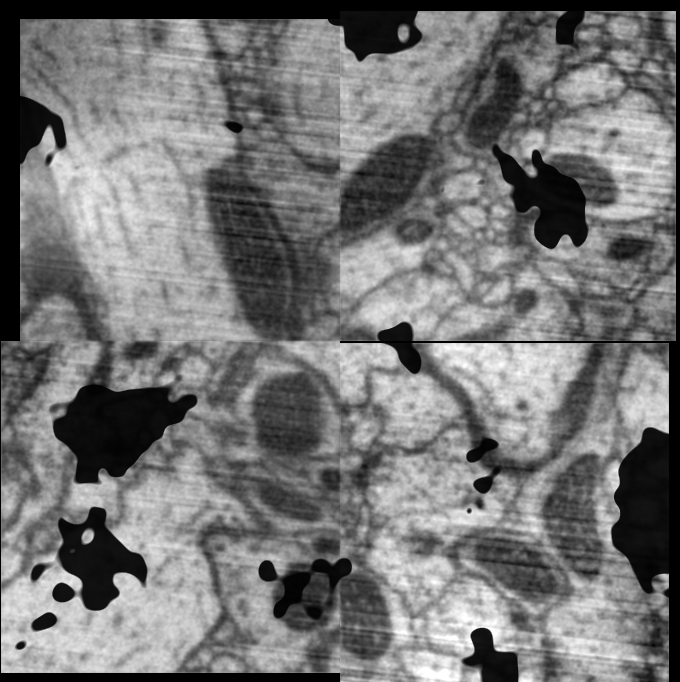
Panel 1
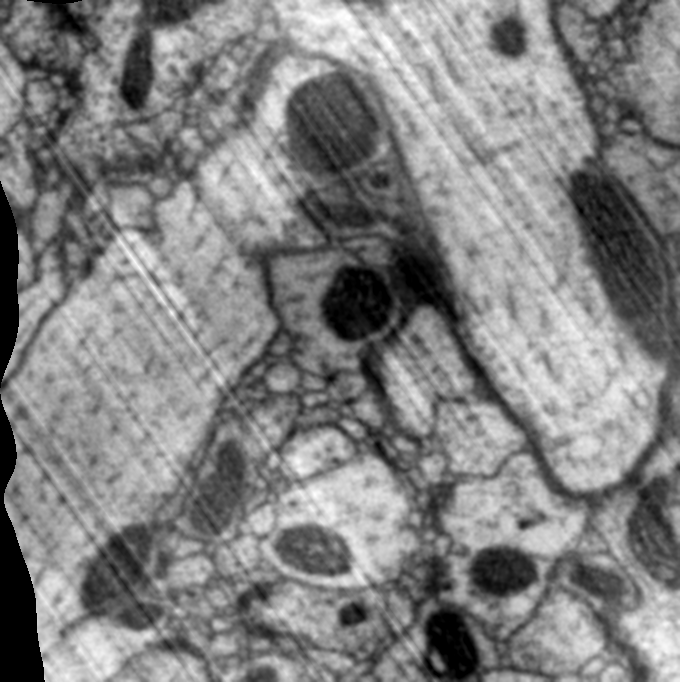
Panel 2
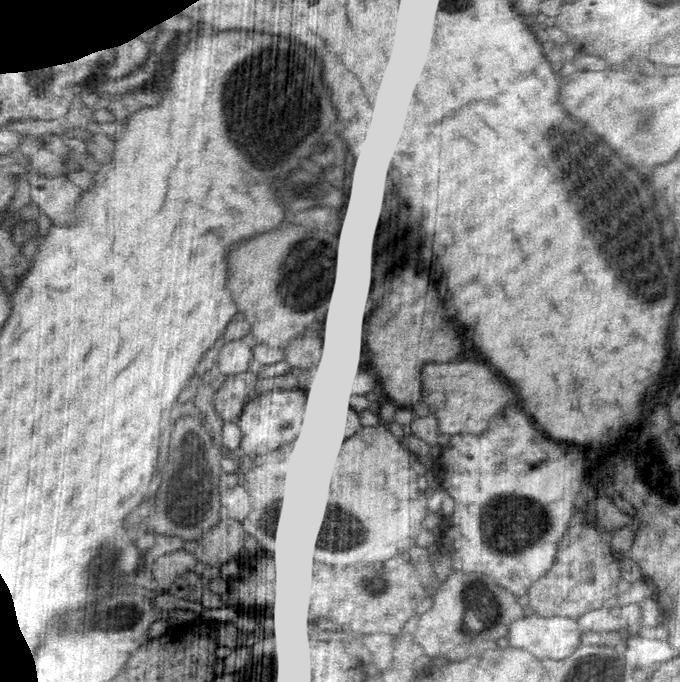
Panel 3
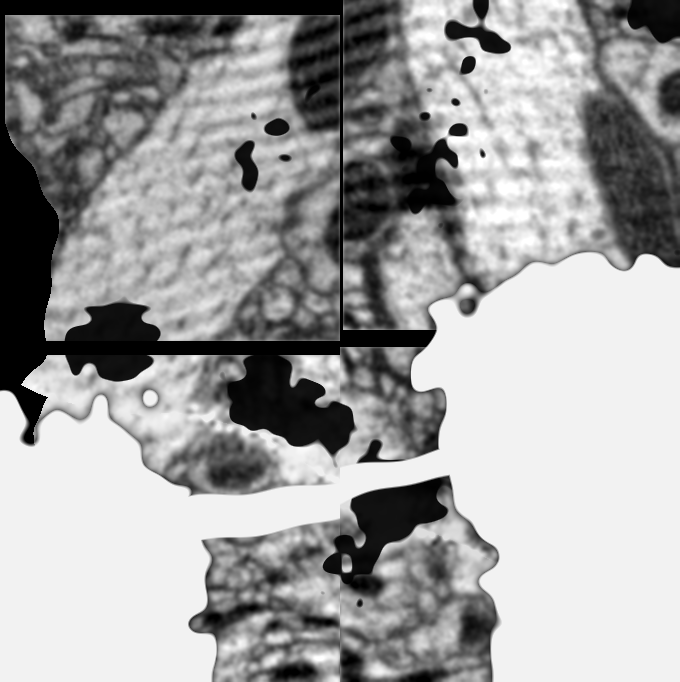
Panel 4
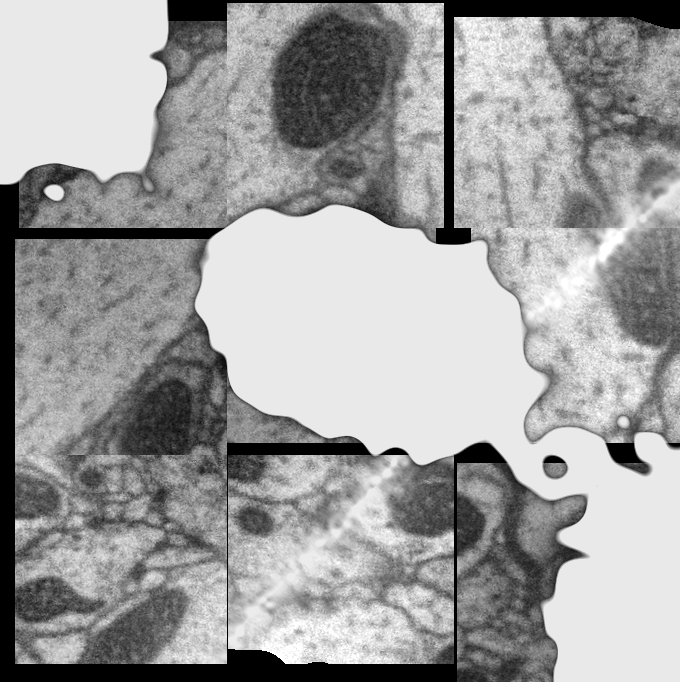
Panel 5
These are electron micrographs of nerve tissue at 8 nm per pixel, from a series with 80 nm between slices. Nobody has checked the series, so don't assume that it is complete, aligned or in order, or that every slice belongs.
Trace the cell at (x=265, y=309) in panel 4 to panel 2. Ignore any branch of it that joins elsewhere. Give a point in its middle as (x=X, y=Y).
(x=284, y=377)

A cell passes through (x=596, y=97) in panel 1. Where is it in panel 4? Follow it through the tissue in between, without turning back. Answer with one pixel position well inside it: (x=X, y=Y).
(x=312, y=368)

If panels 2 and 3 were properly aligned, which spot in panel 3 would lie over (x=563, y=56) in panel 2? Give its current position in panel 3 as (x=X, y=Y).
(x=510, y=8)

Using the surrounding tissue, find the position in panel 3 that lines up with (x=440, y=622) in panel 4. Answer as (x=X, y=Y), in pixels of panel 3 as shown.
(x=445, y=604)

